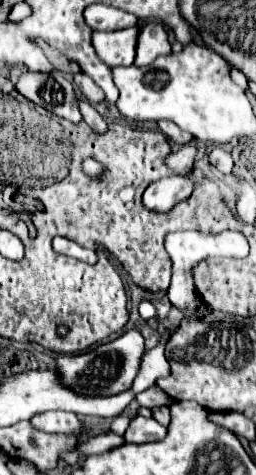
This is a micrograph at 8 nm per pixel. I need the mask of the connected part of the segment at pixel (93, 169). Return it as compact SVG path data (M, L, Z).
M87 158L87 160L83 160L83 172L91 178L99 178L105 174L105 166L93 158Z

